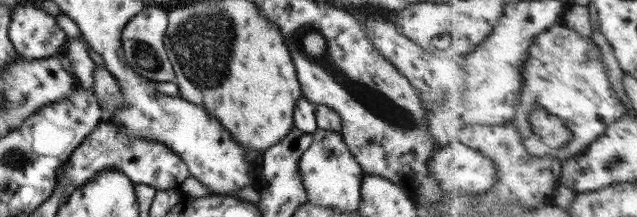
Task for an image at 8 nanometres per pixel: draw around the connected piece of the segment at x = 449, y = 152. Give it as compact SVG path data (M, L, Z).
M450 143L443 147L437 147L428 162L429 175L439 182L439 188L443 192L469 192L478 193L489 191L499 181L498 164L482 153L481 150L464 143Z

